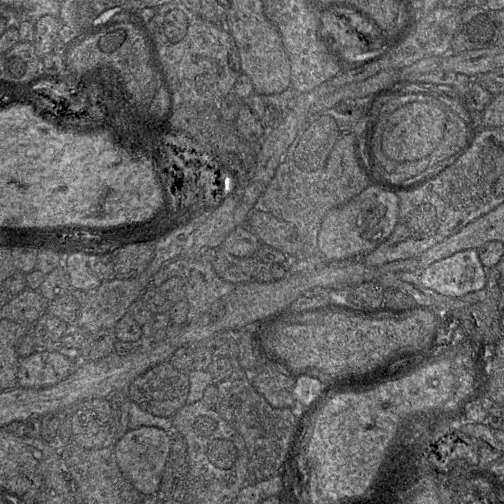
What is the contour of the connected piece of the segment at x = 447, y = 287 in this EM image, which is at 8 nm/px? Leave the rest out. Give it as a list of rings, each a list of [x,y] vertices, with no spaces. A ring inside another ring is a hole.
[[[475,248],[459,251],[418,273],[423,286],[446,297],[462,298],[468,293],[484,289],[487,283],[487,269],[482,265],[478,249]]]

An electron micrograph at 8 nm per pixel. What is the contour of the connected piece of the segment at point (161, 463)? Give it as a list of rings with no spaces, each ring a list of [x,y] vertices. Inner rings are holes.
[[[142,426],[128,430],[127,433],[114,441],[113,451],[119,469],[143,496],[155,496],[170,452],[170,432],[154,426]]]

